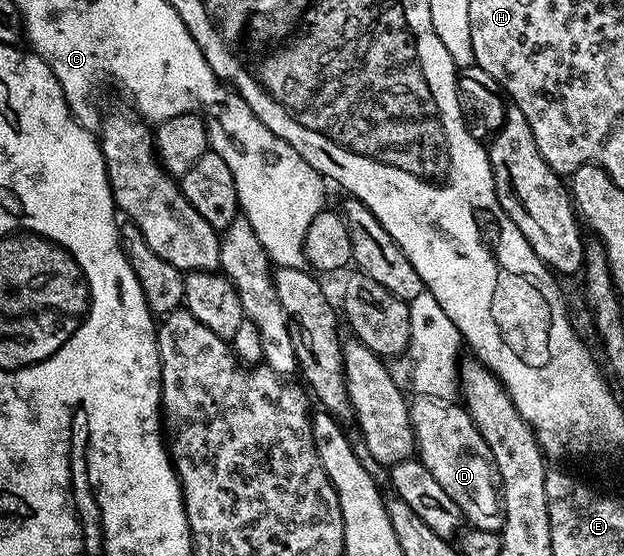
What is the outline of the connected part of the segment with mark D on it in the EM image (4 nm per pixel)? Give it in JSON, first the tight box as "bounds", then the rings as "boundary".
{"bounds":[410,397,504,531],"boundary":[[[413,397],[410,420],[416,429],[418,461],[442,484],[442,492],[458,504],[461,515],[473,527],[499,531],[504,524],[504,508],[498,489],[496,463],[482,432],[463,405],[443,398]]]}

